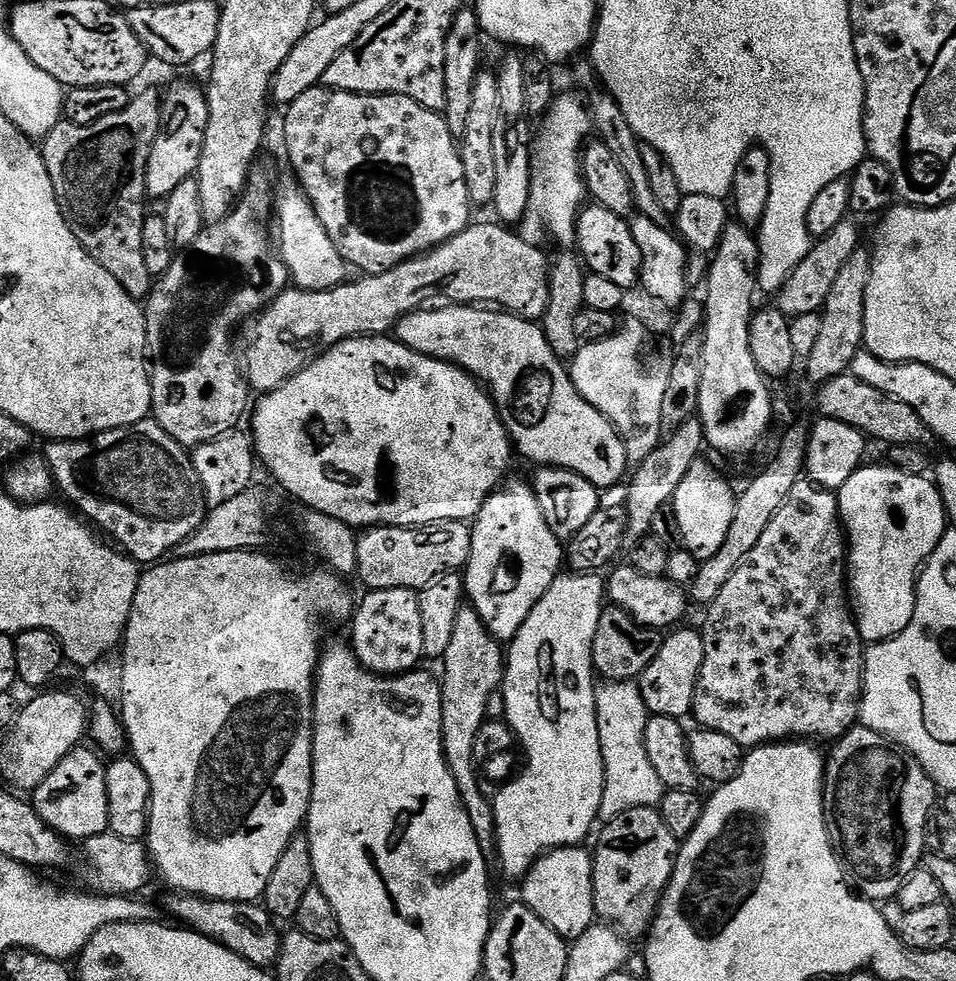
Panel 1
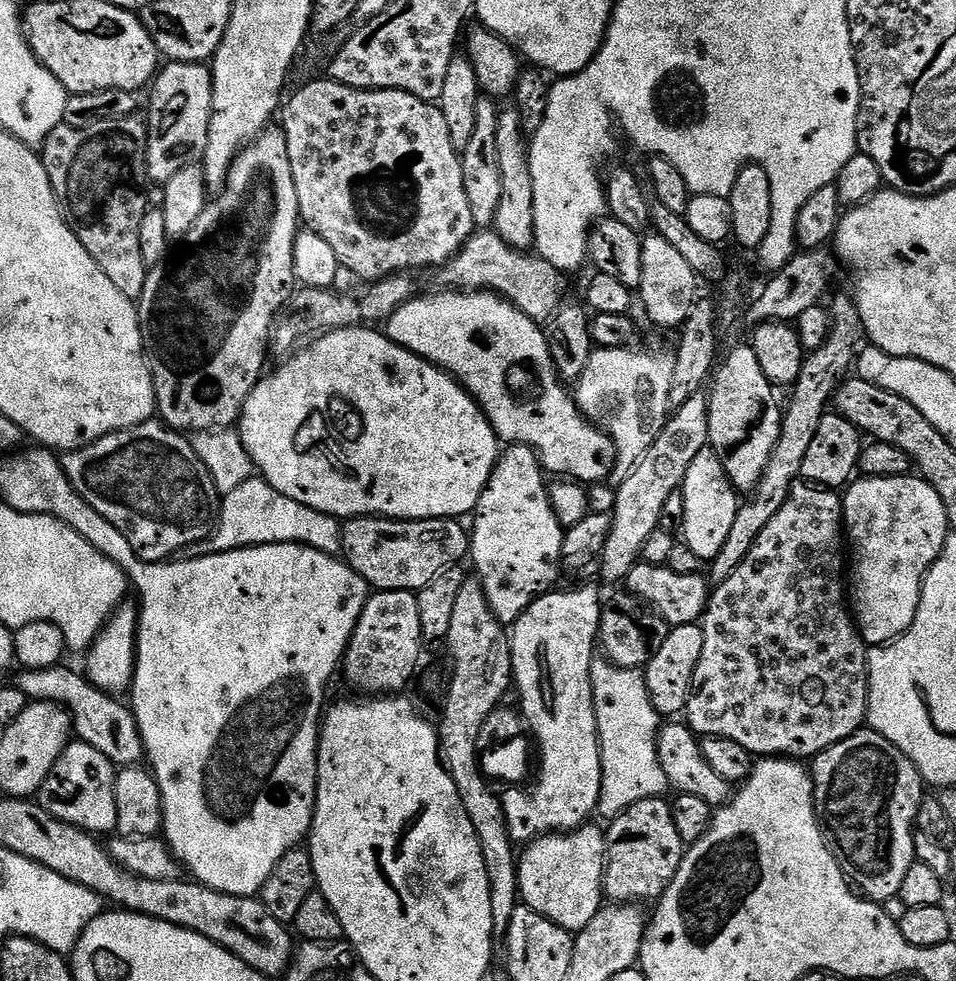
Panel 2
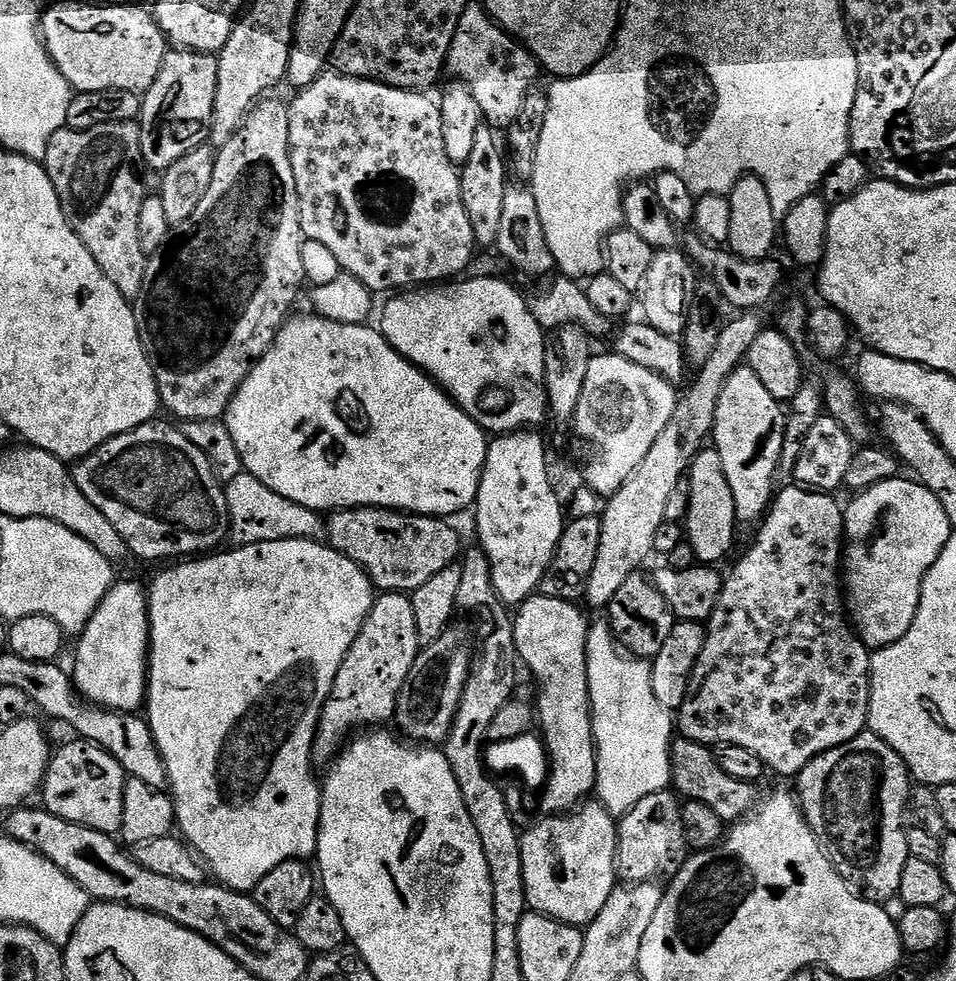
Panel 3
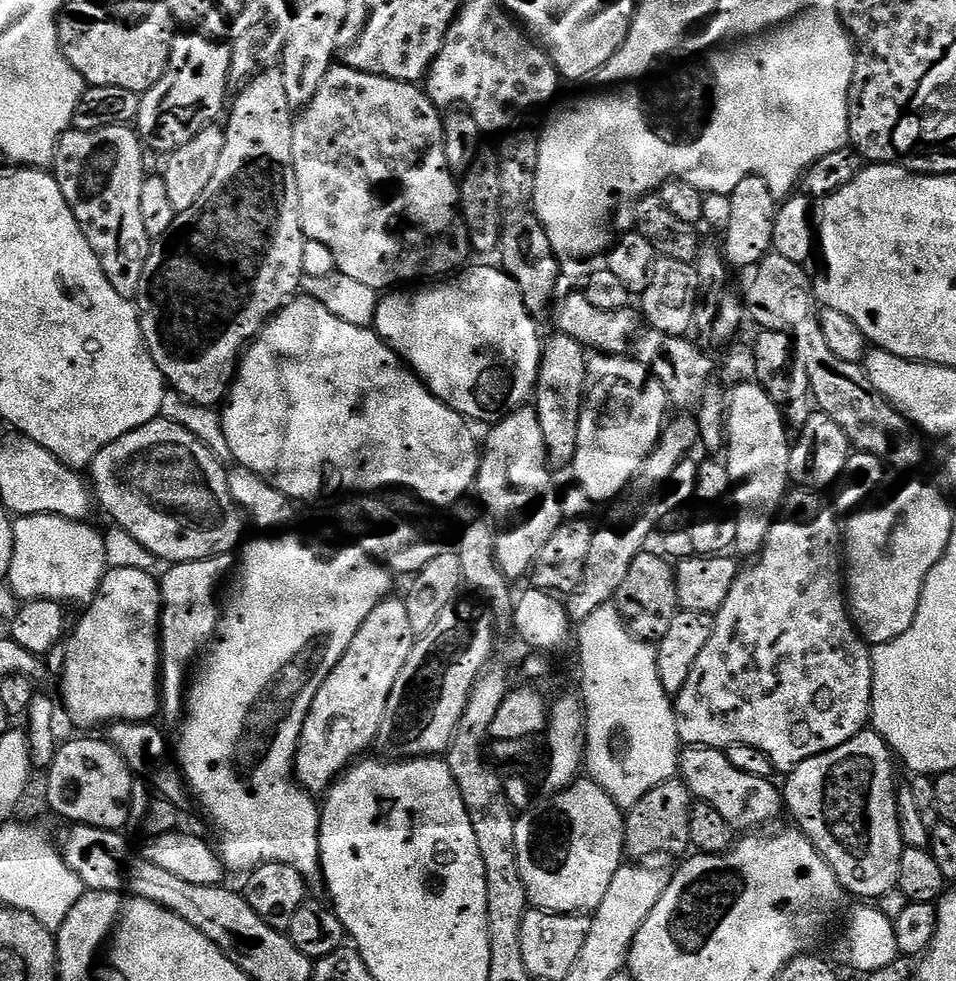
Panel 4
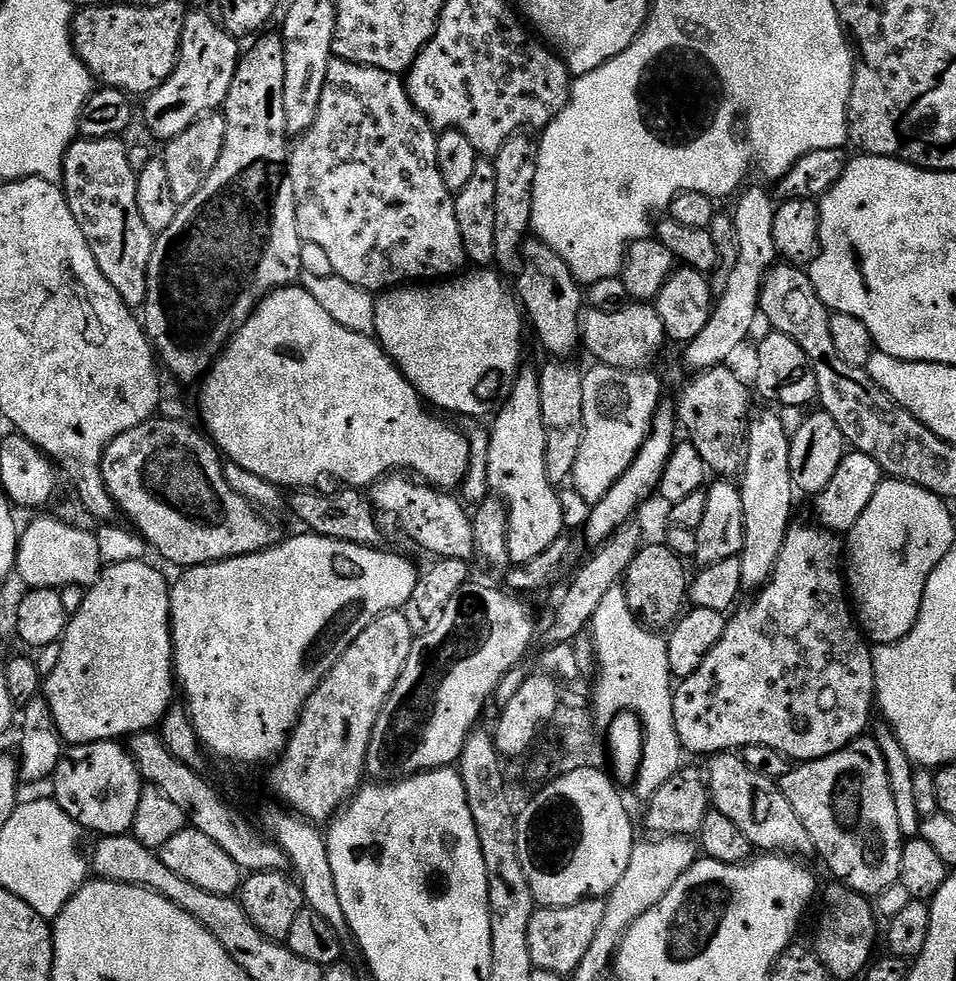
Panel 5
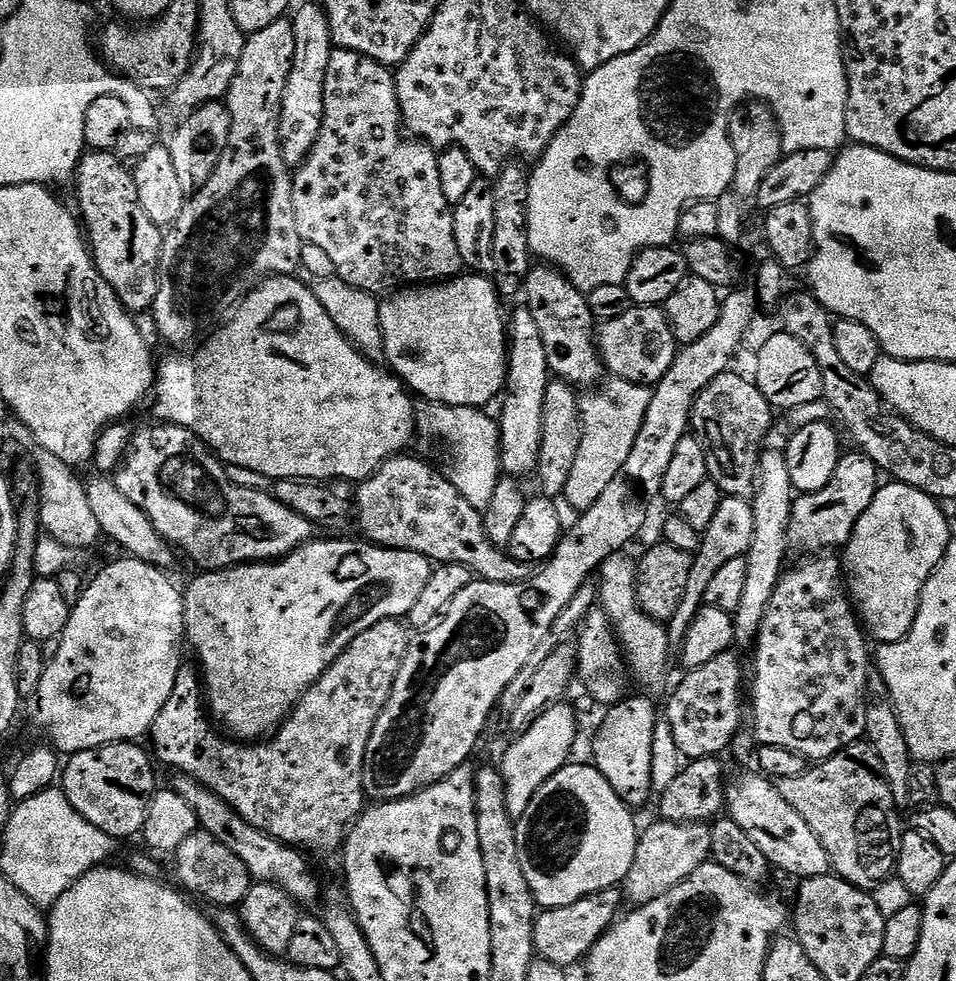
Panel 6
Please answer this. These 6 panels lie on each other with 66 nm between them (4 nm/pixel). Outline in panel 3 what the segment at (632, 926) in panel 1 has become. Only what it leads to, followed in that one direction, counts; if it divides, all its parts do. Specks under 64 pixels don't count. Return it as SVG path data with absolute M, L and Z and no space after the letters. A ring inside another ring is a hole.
M665 790L642 798L642 802L638 802L638 806L634 806L634 810L619 817L616 830L616 871L621 881L628 884L647 884L659 881L661 879L659 876L671 878L688 861L690 849L682 826L681 807L681 797L675 791Z

